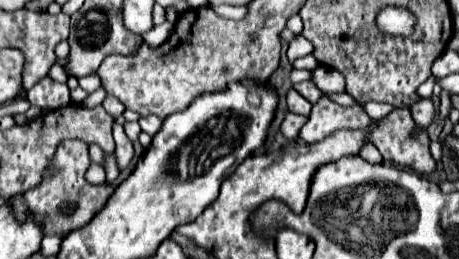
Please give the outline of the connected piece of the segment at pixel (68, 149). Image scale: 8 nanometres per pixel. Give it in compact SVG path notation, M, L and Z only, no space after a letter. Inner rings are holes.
M65 140L55 154L55 164L51 166L51 176L43 180L39 188L25 192L25 204L29 212L47 228L47 234L67 234L71 230L83 228L93 220L93 216L107 204L115 186L93 186L85 180L89 146L83 140Z

